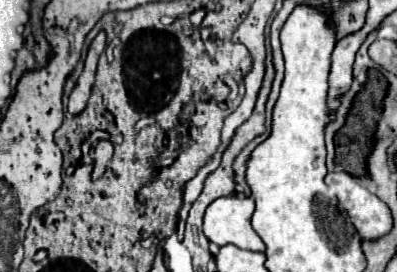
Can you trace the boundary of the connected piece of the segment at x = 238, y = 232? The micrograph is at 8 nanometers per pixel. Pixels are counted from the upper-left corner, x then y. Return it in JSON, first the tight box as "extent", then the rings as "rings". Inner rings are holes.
{"extent":[203,197,265,251],"rings":[[[217,197],[205,211],[203,233],[215,245],[233,243],[239,249],[265,251],[265,243],[251,227],[255,201],[251,197]]]}

